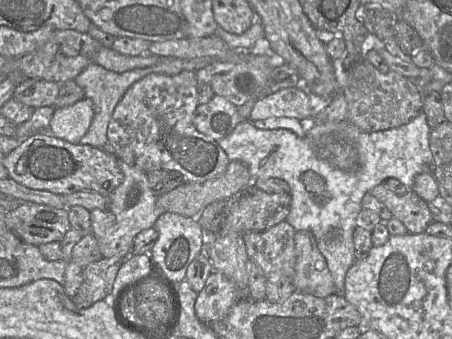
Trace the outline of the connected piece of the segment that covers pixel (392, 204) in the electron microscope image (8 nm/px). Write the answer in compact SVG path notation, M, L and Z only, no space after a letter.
M382 183L370 192L388 208L393 217L403 223L408 233L424 233L433 221L433 214L428 208L427 202L411 190L403 195L397 195Z

